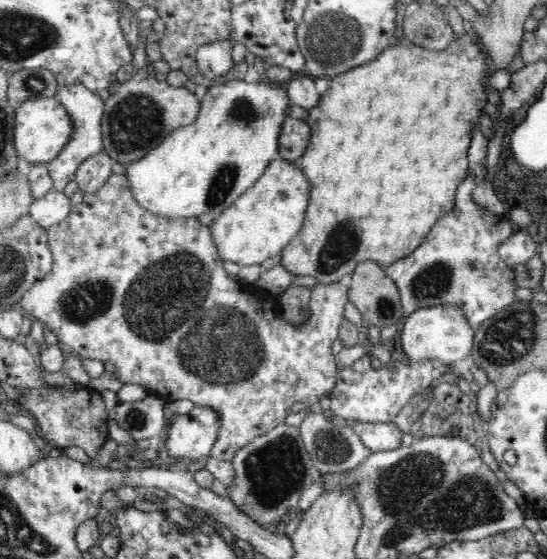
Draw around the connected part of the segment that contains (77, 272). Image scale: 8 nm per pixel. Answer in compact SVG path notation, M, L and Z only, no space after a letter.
M112 173L111 177L95 193L84 195L81 203L73 205L71 213L63 221L52 225L47 229L47 242L53 252L53 265L51 271L41 281L36 281L28 290L25 290L19 297L16 307L19 307L27 316L39 319L57 335L61 344L68 345L77 353L80 358L96 359L105 363L115 365L115 373L111 376L119 378L124 384L133 383L146 388L149 395L161 397L161 399L172 402L177 399L189 399L195 406L209 407L215 409L222 418L220 437L215 448L210 454L211 457L221 461L232 461L235 455L249 445L255 437L261 437L277 425L284 423L287 409L291 409L293 403L300 401L304 407L311 409L318 406L323 397L329 397L336 385L338 372L335 355L331 353L331 345L338 339L338 331L345 319L345 305L349 303L349 289L351 275L343 277L339 282L320 284L313 292L310 300L310 313L305 318L305 323L293 325L283 319L279 302L271 297L269 291L257 287L255 284L247 284L239 277L231 277L227 269L223 267L223 261L219 256L217 244L213 240L211 226L203 225L197 217L166 217L156 215L142 207L135 192L131 190L129 176L125 173L117 175Z

